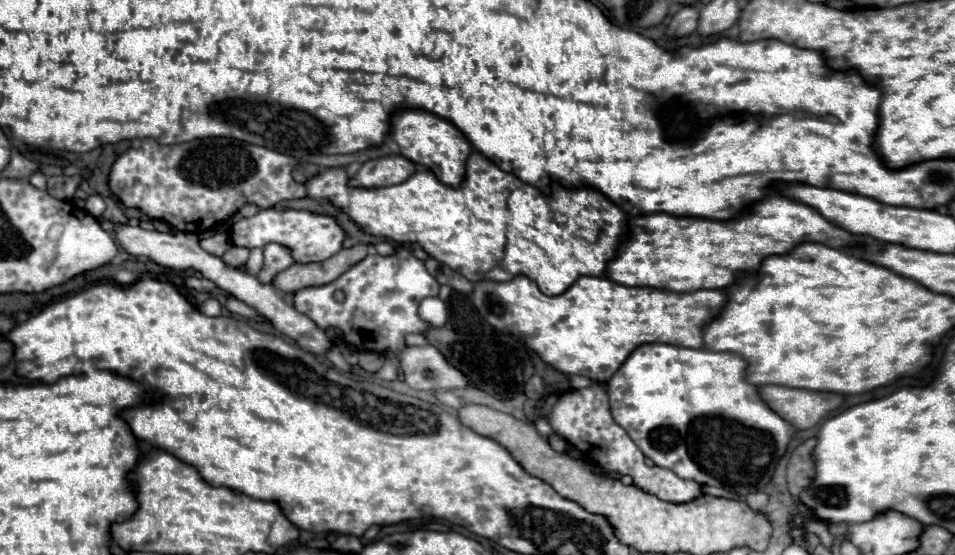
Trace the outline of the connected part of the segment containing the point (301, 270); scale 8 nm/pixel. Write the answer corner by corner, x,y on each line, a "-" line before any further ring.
360,244
354,248
342,248
332,258
318,264
292,264
274,276
272,284
280,292
296,292
308,286
324,286
334,282
340,274
344,274
350,266
364,260
368,254
368,246

